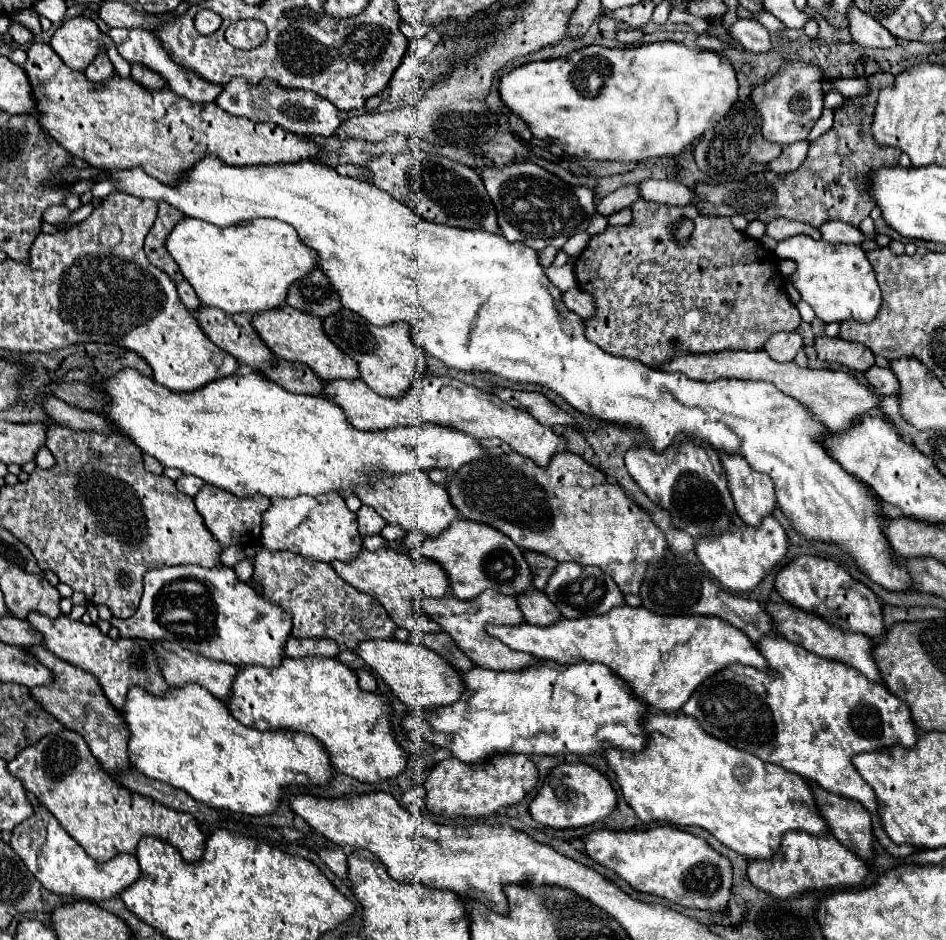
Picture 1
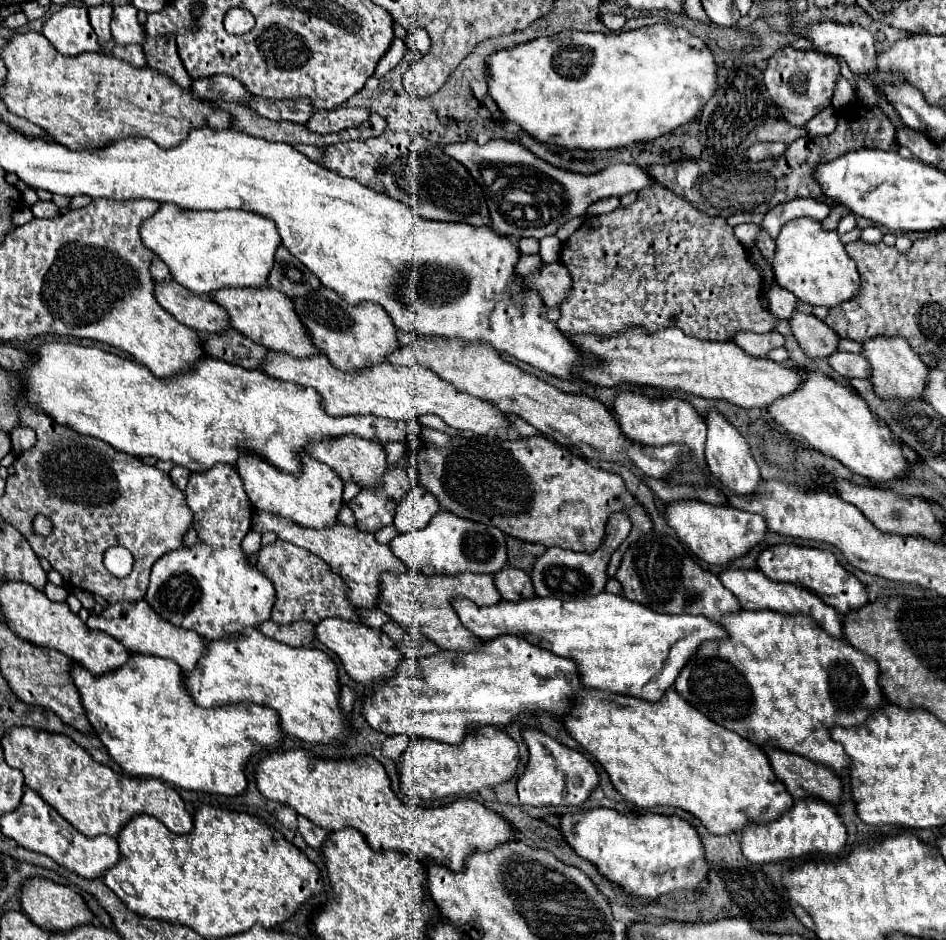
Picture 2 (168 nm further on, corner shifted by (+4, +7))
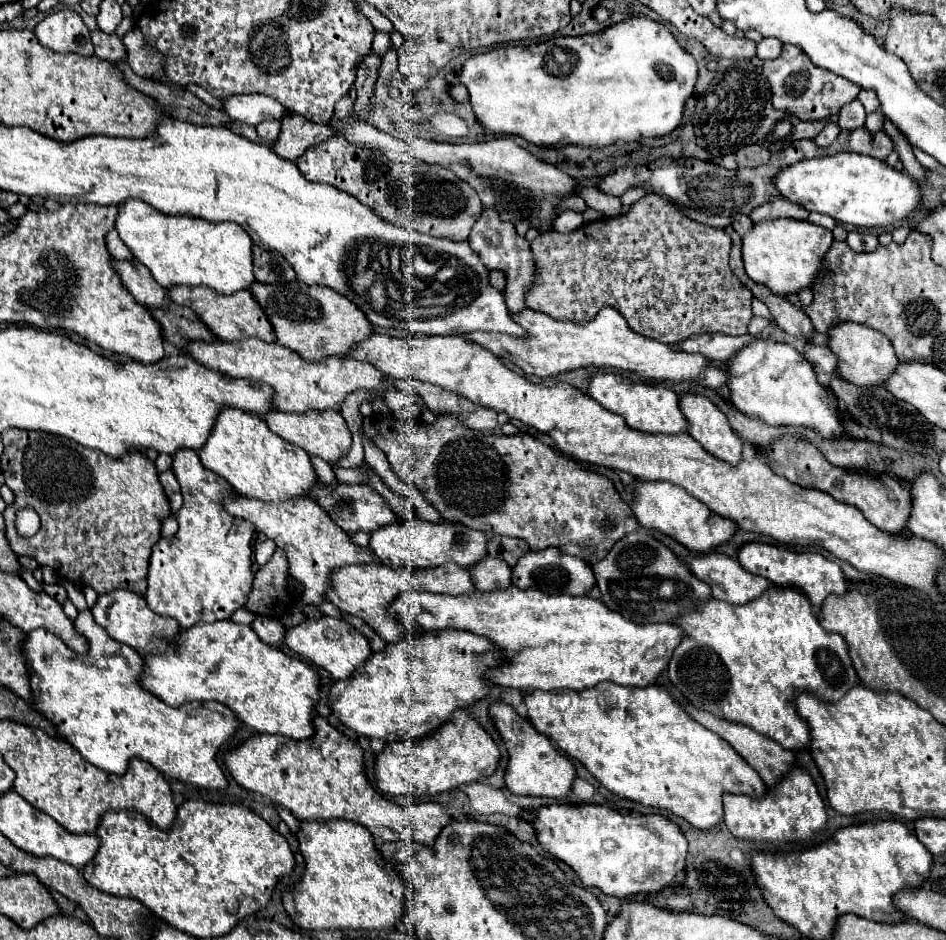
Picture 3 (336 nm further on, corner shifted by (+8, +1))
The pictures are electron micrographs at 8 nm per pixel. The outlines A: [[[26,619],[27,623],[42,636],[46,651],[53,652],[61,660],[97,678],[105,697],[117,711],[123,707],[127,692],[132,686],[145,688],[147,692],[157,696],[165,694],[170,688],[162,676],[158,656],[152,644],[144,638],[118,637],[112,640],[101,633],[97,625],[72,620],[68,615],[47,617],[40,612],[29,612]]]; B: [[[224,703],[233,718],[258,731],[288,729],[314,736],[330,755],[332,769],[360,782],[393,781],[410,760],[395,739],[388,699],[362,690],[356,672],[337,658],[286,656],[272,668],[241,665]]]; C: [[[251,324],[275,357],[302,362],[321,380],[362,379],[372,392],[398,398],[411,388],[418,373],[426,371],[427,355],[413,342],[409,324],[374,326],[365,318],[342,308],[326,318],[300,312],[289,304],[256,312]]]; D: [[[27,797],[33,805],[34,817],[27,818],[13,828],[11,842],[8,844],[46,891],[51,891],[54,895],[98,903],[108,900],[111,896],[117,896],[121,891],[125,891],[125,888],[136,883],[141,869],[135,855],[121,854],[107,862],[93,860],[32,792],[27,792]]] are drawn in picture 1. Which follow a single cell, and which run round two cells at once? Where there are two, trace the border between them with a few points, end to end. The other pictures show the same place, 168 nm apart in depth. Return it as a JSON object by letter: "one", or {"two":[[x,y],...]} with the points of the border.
{"A":"one","B":"one","C":{"two":[[321,319],[322,330],[356,363],[360,378]]},"D":"one"}

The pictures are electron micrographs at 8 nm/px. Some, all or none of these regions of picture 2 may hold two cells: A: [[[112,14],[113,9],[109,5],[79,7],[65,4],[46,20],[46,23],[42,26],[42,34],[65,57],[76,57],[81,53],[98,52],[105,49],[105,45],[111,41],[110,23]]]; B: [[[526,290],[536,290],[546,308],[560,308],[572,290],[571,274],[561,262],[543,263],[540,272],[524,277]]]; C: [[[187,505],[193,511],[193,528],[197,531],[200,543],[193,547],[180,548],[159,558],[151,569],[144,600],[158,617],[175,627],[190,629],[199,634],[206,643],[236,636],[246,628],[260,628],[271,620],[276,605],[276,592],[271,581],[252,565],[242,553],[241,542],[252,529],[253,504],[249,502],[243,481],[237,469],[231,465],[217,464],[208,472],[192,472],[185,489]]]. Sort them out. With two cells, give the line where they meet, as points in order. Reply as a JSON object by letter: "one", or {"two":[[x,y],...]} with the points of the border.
{"A":{"two":[[88,7],[88,19],[100,50]]},"B":"one","C":"one"}

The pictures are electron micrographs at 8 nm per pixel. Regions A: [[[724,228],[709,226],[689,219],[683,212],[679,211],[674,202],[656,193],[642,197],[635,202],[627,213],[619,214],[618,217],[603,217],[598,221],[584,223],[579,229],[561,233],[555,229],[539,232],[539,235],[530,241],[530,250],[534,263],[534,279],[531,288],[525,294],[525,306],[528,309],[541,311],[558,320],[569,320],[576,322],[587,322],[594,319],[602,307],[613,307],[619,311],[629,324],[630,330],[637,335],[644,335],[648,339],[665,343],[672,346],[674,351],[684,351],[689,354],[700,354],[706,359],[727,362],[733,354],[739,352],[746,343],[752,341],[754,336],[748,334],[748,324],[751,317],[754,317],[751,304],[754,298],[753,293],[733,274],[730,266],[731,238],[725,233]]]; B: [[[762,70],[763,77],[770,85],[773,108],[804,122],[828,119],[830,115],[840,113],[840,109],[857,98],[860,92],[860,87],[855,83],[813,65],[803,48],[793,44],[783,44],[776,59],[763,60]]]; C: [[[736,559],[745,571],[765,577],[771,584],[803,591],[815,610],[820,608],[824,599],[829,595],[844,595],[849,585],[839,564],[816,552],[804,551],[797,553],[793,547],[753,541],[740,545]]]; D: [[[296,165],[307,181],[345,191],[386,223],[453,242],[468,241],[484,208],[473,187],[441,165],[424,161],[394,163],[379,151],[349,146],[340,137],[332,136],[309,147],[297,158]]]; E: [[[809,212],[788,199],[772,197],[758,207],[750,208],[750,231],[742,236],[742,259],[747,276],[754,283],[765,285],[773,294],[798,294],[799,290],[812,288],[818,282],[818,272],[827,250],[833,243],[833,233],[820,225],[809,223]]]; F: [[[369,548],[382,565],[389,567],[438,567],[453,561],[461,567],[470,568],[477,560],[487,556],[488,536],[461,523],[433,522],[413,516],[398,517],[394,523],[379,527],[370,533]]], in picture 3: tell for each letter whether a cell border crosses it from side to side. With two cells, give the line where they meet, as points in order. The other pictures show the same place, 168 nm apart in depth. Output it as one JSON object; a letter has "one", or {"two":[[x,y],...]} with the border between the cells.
{"A":{"two":[[747,334],[729,335],[709,332],[690,334],[671,345]]},"B":"one","C":"one","D":"one","E":{"two":[[805,220],[779,216],[777,218],[758,219],[752,222]]},"F":"one"}

